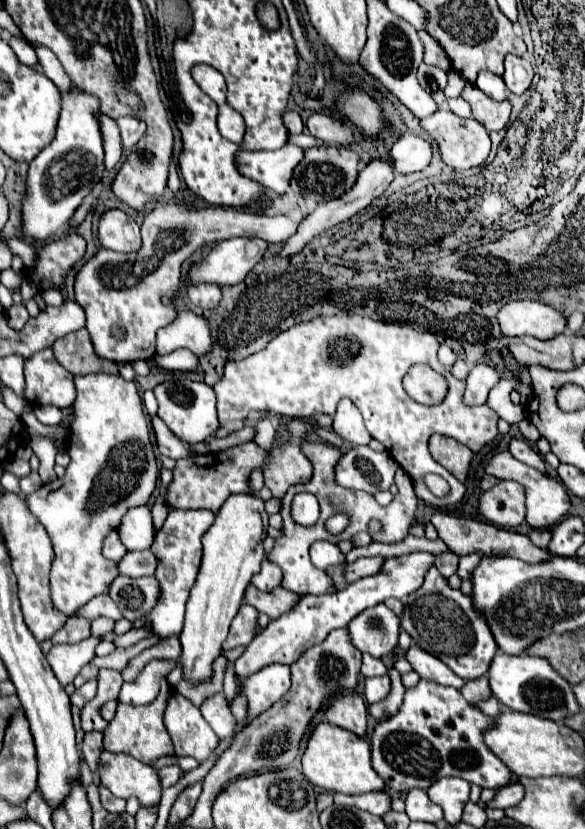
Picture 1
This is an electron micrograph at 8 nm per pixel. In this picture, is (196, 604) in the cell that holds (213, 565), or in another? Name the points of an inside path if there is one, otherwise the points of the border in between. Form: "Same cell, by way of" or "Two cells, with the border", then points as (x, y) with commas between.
Same cell, by way of (205, 585)

